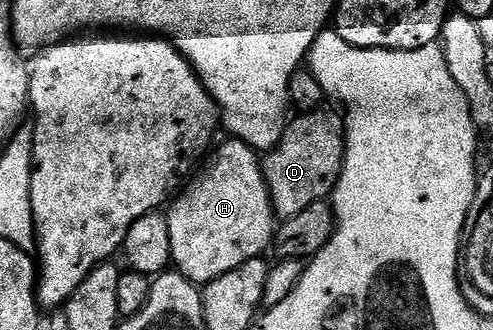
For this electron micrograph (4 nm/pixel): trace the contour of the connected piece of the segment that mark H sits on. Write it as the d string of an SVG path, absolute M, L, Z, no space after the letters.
M236 140L228 141L221 147L218 145L212 151L211 157L204 163L205 171L203 171L203 166L200 173L188 183L189 190L188 186L182 189L172 199L167 210L169 231L171 232L171 252L173 253L172 265L185 278L190 278L191 281L198 284L215 280L219 276L239 268L239 264L247 264L247 260L262 257L266 253L264 250L268 246L270 249L275 238L273 201L269 195L262 159L259 157L258 151L247 143Z

